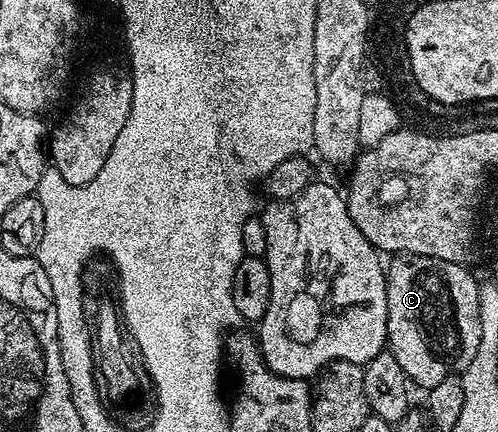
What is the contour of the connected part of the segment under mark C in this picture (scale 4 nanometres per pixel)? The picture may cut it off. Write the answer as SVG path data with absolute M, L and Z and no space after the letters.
M397 254L396 259L386 267L386 329L388 330L387 350L398 357L398 365L406 377L421 389L438 385L446 377L460 375L474 361L480 340L480 283L462 263L438 261L434 257Z

